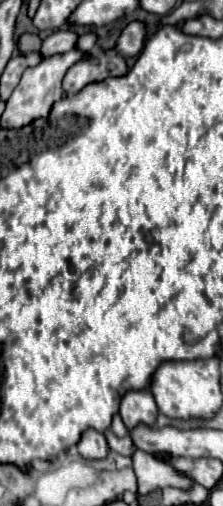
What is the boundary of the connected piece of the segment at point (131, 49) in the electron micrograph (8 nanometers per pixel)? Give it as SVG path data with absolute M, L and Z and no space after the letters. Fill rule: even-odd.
M140 22L128 24L128 26L122 30L120 38L118 38L116 50L118 50L122 56L136 56L136 54L142 50L144 34L146 34L146 26L144 26L144 24L140 24Z

